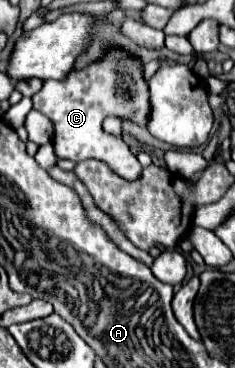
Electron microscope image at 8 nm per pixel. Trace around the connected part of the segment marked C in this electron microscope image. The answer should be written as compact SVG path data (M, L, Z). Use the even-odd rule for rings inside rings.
M111 48L97 62L81 70L71 70L69 76L63 80L45 80L43 88L33 96L33 108L53 122L55 128L53 146L57 158L75 162L93 158L105 162L123 180L133 182L141 178L143 166L129 152L125 140L109 136L101 128L107 116L121 116L121 120L147 126L151 112L149 84L143 78L143 64L139 58L131 56L123 48ZM121 76L129 76L129 84L133 84L133 88L129 88L129 100L125 100L125 96L121 96L121 88L117 88L117 80Z

